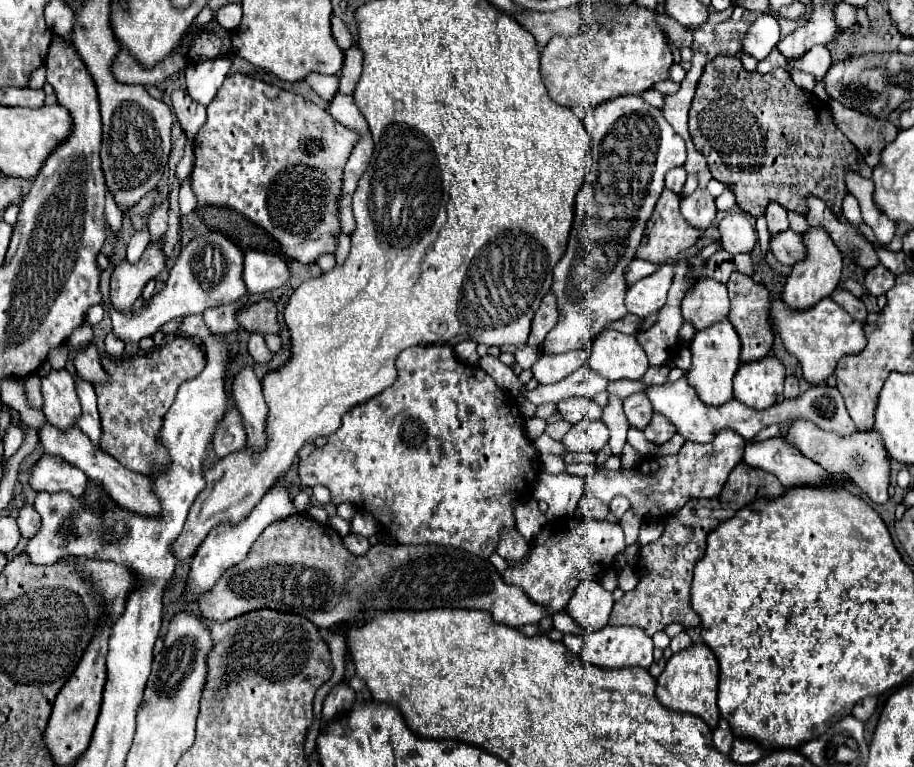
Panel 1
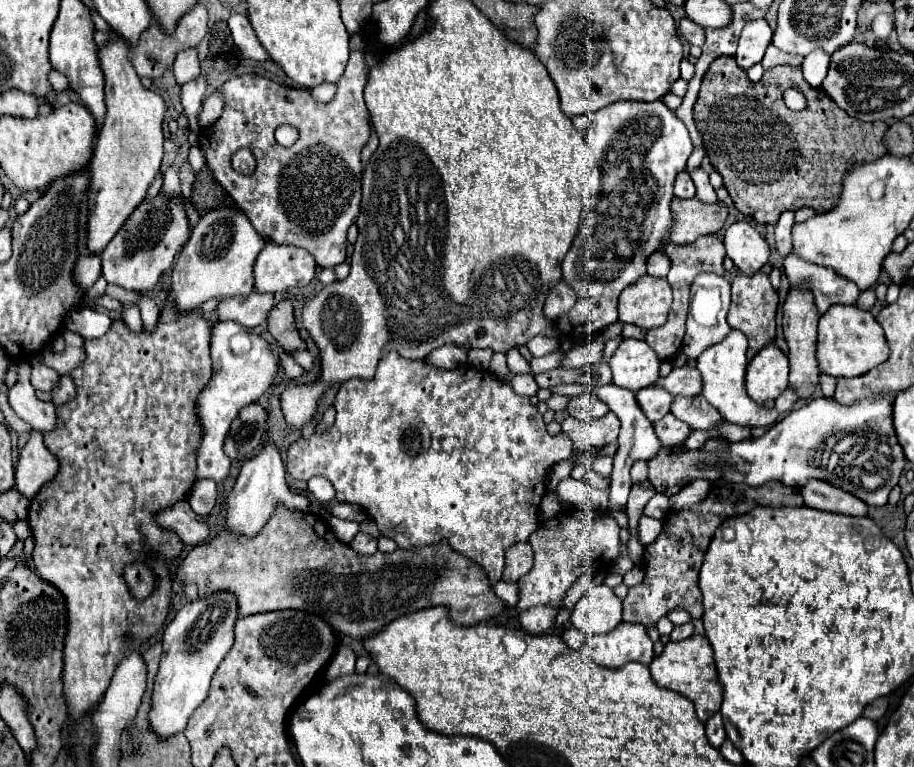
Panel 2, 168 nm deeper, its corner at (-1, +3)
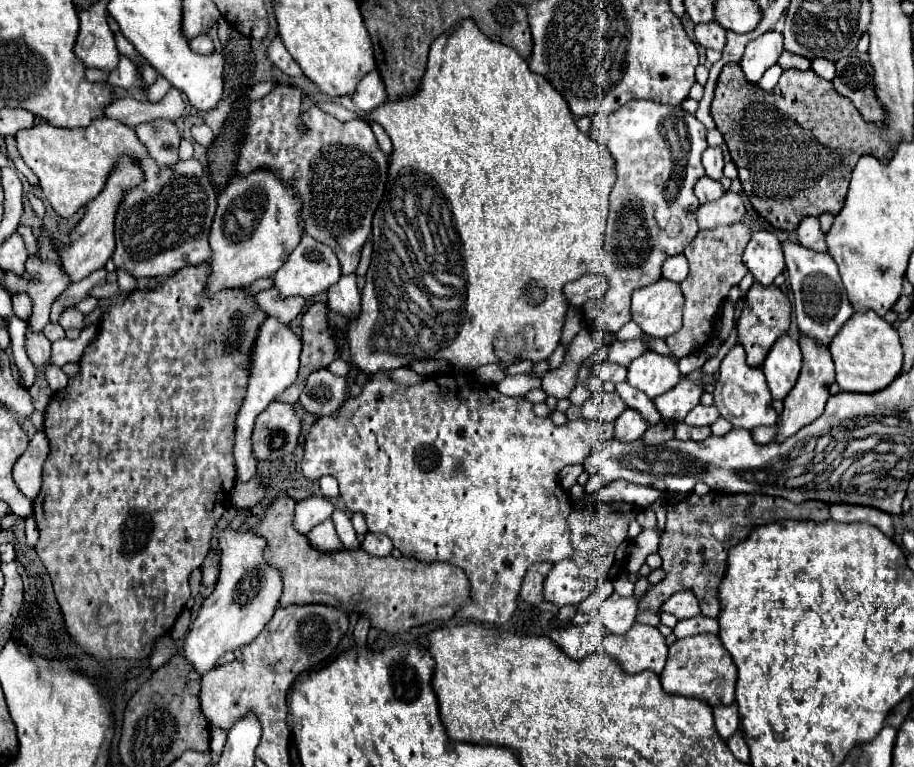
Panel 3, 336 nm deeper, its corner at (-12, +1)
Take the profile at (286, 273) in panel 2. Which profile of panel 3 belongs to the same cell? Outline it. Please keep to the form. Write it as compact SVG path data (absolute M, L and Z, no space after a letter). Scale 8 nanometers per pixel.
M303 235L299 247L289 255L289 259L283 263L283 267L275 273L275 287L283 297L299 295L299 297L311 297L317 293L327 291L331 285L335 285L341 277L341 265L337 255L331 247L319 243L311 235Z

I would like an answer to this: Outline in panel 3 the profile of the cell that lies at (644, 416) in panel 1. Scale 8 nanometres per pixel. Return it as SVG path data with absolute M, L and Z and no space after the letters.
M683 377L677 387L663 393L659 399L655 399L655 407L663 419L683 421L685 415L695 405L699 405L699 399L703 393L705 393L705 387L701 383L691 383L689 379Z

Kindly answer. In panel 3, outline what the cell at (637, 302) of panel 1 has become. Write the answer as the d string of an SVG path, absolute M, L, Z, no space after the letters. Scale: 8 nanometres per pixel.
M661 279L633 293L631 315L645 335L667 339L681 327L683 293L673 281Z

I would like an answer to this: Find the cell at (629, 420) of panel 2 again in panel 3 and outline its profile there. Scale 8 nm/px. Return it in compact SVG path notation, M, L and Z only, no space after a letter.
M627 381L617 383L617 385L615 385L615 391L617 391L619 397L625 399L627 407L643 413L643 417L647 419L649 425L657 425L657 423L661 421L661 415L659 415L659 411L655 409L655 403L653 403L651 399L647 399L647 395L643 395L643 391L631 387Z

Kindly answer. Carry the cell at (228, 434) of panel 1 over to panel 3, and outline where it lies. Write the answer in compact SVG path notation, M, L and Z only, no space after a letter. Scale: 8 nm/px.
M273 401L255 421L253 453L259 461L283 459L295 451L301 435L301 419L293 405Z

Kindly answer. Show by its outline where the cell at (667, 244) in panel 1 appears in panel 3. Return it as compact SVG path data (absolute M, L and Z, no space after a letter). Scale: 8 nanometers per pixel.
M727 191L717 201L711 201L699 207L697 223L699 223L699 229L711 229L711 227L737 223L741 221L743 215L745 215L743 199L739 197L739 193Z

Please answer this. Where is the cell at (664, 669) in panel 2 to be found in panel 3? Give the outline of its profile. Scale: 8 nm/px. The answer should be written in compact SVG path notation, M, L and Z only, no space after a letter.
M705 633L705 635L685 637L677 639L669 647L669 657L661 673L661 685L667 693L697 697L709 703L711 707L719 703L731 705L735 701L735 683L737 683L737 667L731 655L727 655L727 649L723 649L721 639L717 635Z

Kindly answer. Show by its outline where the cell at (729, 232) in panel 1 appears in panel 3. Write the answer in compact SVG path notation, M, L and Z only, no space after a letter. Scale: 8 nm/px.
M757 231L743 253L743 263L761 285L771 285L785 269L781 243L771 231Z

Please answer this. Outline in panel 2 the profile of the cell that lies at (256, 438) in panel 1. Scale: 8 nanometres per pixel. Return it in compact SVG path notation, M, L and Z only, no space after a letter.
M266 435L262 441L260 453L244 461L240 475L236 479L236 485L232 487L230 495L226 497L224 531L252 539L264 529L264 525L270 521L270 517L280 507L290 509L290 511L308 511L312 507L312 501L304 495L296 495L290 491L290 487L286 483L286 469L284 469L282 457L280 457L274 441Z

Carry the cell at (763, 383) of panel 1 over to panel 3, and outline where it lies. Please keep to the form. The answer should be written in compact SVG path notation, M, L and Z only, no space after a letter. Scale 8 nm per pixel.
M783 335L779 341L775 341L761 367L767 377L767 385L771 389L773 399L783 399L793 389L801 371L801 363L803 353L797 339Z

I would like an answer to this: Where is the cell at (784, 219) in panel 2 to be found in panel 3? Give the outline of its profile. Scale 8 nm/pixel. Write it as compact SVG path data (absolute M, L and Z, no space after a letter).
M809 217L809 219L803 219L803 223L799 223L797 239L803 247L809 247L813 251L827 251L825 233L821 231L817 217Z

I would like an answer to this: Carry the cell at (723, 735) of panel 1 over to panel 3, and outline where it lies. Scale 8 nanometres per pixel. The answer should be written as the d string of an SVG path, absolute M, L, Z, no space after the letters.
M731 703L731 705L715 705L713 707L713 715L715 715L717 731L719 731L719 735L723 739L729 739L739 729L737 703Z

